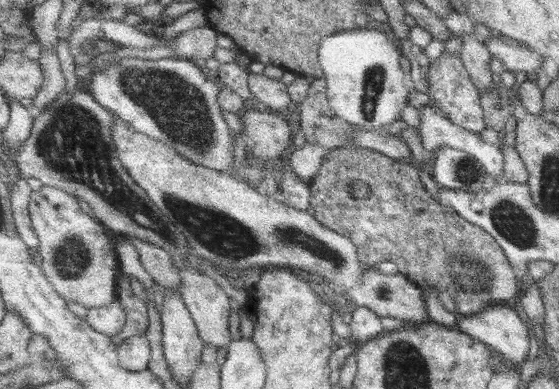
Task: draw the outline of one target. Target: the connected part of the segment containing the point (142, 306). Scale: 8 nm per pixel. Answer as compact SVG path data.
M119 274L117 294L122 305L126 308L127 323L118 335L112 338L116 348L120 348L126 339L136 336L146 336L150 328L150 314L148 314L148 303L145 299L134 294L132 280L128 274Z

